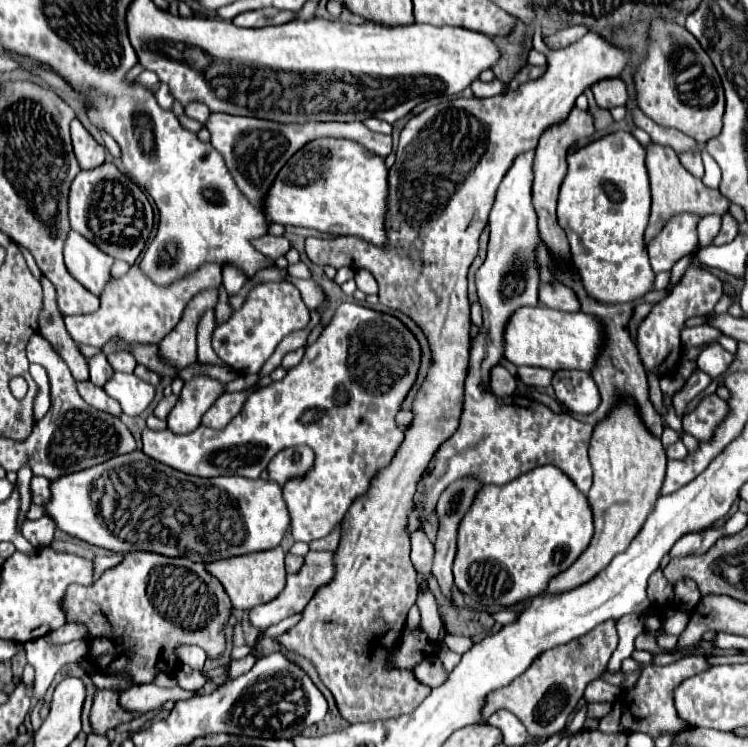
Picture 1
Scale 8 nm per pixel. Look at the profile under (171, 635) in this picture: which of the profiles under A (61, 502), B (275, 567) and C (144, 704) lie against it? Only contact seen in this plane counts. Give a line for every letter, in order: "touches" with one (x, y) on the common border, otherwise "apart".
A: touches (165, 555)
B: touches (221, 584)
C: touches (142, 684)

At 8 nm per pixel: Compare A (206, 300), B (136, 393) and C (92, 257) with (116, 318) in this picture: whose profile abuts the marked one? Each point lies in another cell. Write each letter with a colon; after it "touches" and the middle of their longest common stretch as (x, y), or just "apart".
A: touches (184, 310)
B: apart
C: touches (105, 287)

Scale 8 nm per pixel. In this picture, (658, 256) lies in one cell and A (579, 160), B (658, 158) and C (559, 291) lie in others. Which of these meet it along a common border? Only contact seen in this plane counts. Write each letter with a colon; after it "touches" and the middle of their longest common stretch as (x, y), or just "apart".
A: touches (649, 261)
B: touches (671, 218)
C: apart

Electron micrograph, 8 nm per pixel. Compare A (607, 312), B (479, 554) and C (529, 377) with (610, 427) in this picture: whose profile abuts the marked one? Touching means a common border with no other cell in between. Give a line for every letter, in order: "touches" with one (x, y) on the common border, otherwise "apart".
A: touches (637, 412)
B: touches (583, 551)
C: apart

